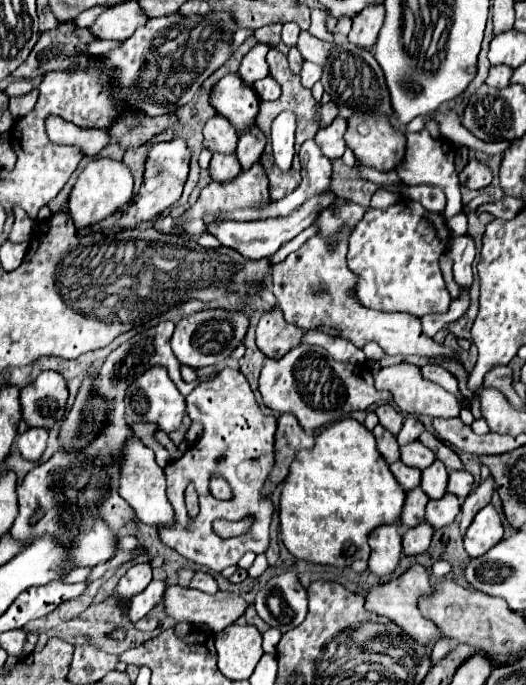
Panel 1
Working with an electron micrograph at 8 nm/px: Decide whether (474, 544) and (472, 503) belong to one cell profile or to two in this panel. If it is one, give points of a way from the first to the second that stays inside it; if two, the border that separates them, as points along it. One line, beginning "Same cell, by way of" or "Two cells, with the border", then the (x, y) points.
Two cells, with the border (463, 534), (468, 530), (468, 527), (471, 525), (471, 522), (474, 520), (474, 517), (478, 514), (478, 511), (482, 510), (487, 504), (491, 504)

